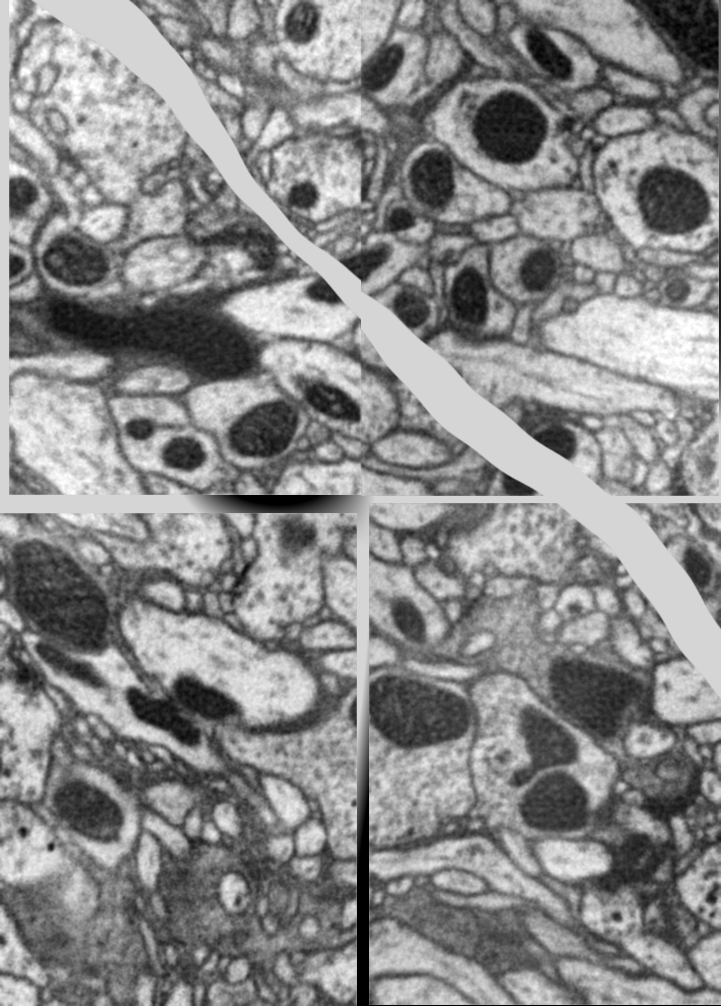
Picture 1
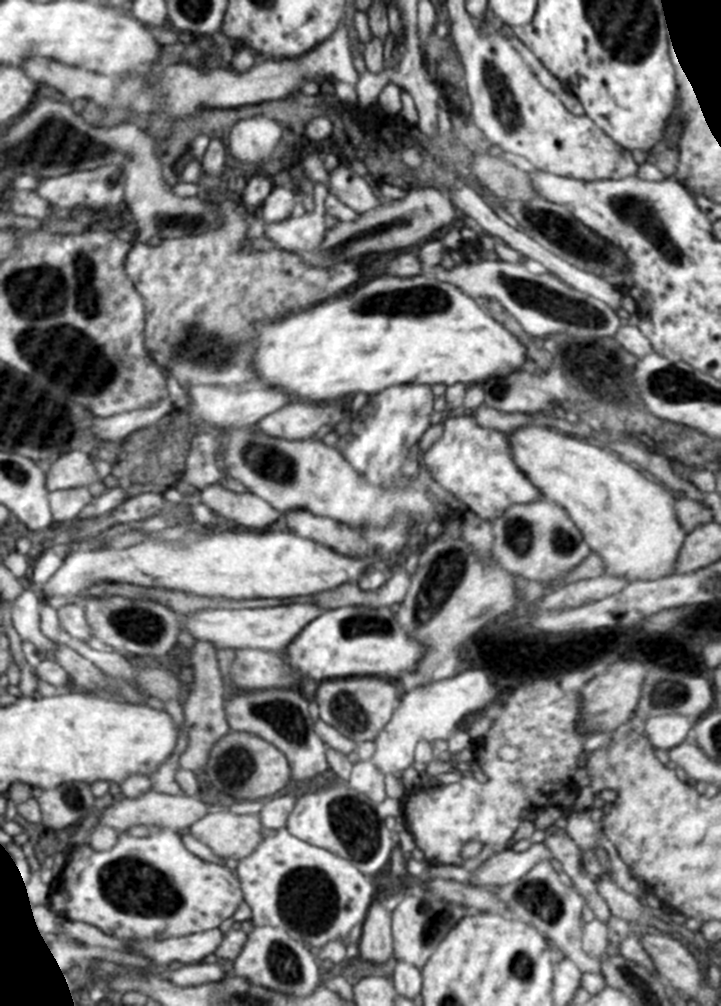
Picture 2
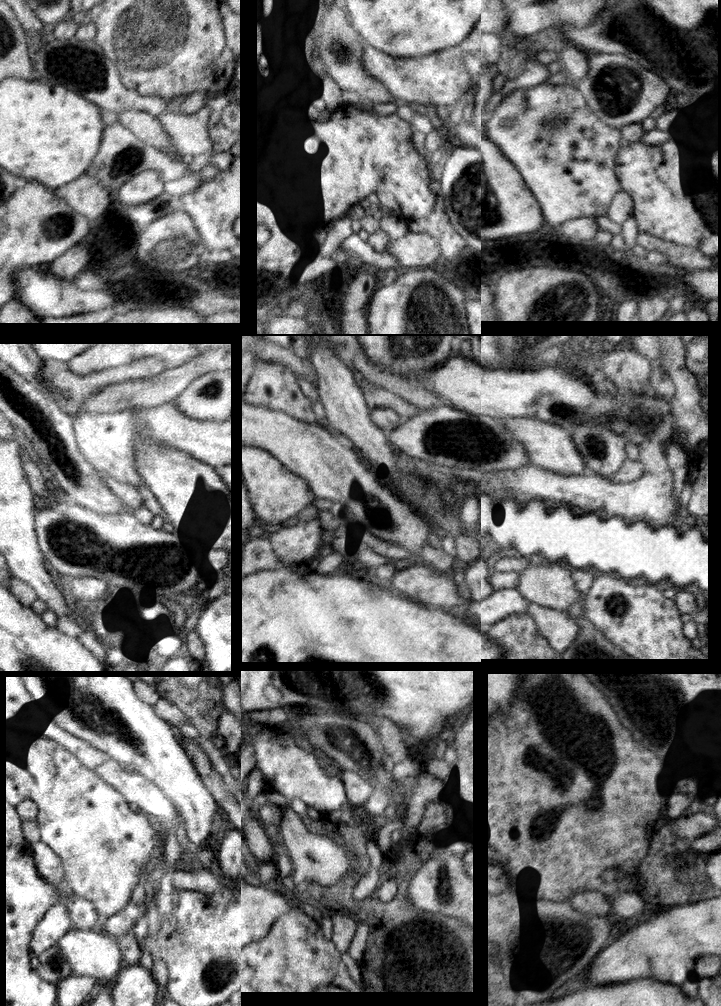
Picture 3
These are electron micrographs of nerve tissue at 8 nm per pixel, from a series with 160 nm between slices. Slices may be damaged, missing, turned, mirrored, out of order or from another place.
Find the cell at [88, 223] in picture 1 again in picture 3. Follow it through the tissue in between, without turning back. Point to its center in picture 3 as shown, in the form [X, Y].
[145, 186]

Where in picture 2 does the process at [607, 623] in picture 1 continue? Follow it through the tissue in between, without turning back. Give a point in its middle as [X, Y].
[74, 469]

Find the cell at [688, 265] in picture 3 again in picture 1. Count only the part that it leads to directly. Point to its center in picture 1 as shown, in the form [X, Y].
[559, 213]

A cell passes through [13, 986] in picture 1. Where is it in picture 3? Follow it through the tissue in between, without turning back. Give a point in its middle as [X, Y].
[92, 954]

